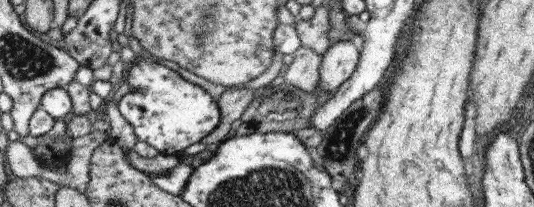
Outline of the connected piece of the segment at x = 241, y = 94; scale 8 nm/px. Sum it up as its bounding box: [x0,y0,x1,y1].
[199,86,256,145]

